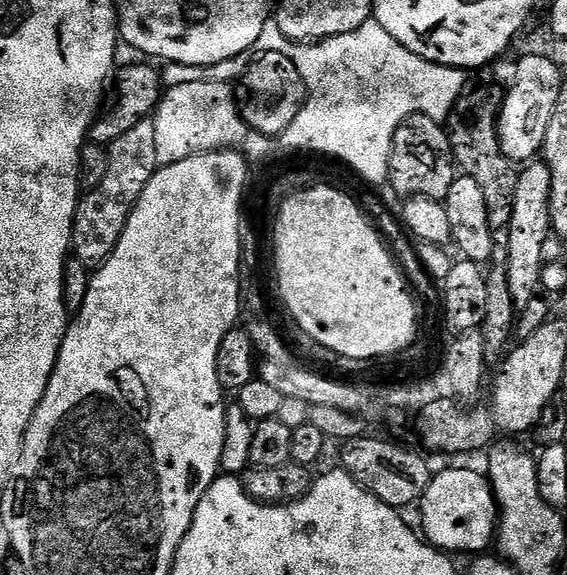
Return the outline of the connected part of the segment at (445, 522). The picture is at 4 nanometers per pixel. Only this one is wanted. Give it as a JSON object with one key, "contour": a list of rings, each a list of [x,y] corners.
{"contour":[[[444,470],[441,474],[440,471],[433,473],[432,483],[420,497],[419,510],[419,529],[429,546],[453,555],[479,556],[493,545],[498,525],[496,497],[481,471],[480,474],[476,470]]]}

